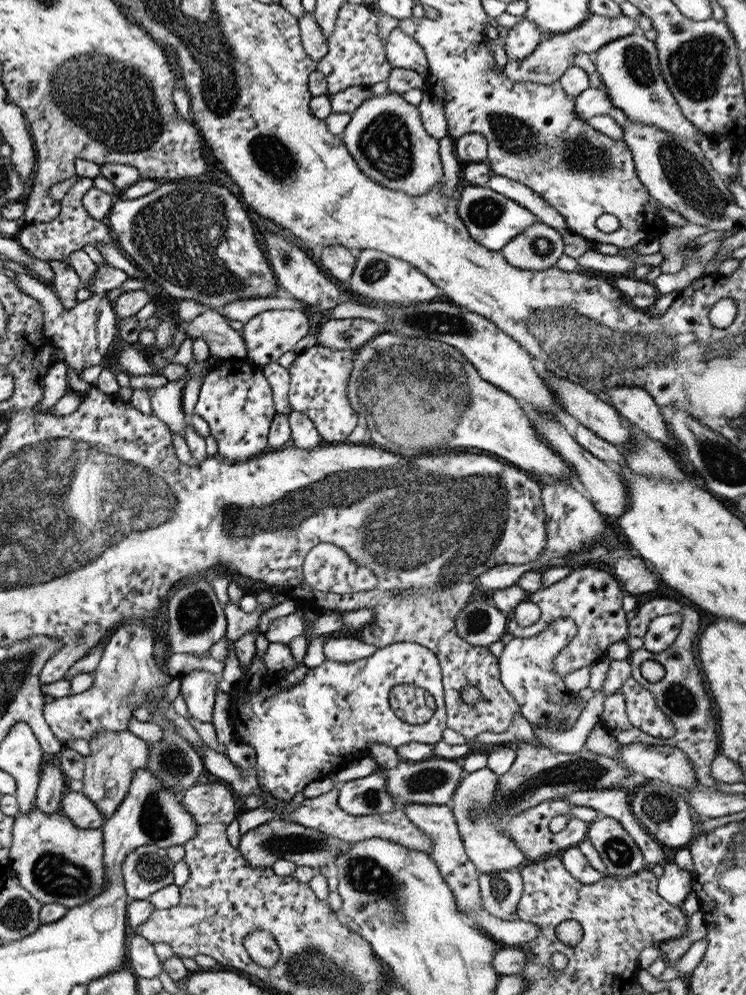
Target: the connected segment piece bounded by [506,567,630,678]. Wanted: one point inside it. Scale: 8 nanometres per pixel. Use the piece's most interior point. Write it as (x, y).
(591, 598)

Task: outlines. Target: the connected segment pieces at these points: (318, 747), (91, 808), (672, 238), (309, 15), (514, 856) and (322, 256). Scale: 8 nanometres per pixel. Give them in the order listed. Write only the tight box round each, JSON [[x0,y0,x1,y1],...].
[[231,642,446,801],[59,792,104,829],[656,223,706,274],[297,10,328,62],[449,766,525,874],[316,245,355,283]]

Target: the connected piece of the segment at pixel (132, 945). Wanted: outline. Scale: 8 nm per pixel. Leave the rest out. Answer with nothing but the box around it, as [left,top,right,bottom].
[126,934,162,979]

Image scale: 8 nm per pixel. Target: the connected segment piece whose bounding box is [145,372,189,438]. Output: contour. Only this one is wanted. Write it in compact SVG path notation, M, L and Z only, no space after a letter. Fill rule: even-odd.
M185 372L185 377L177 381L167 381L165 385L157 388L148 388L145 391L150 400L150 407L153 416L156 416L171 432L183 438L185 432L185 415L181 409L181 390L189 379L189 372Z

